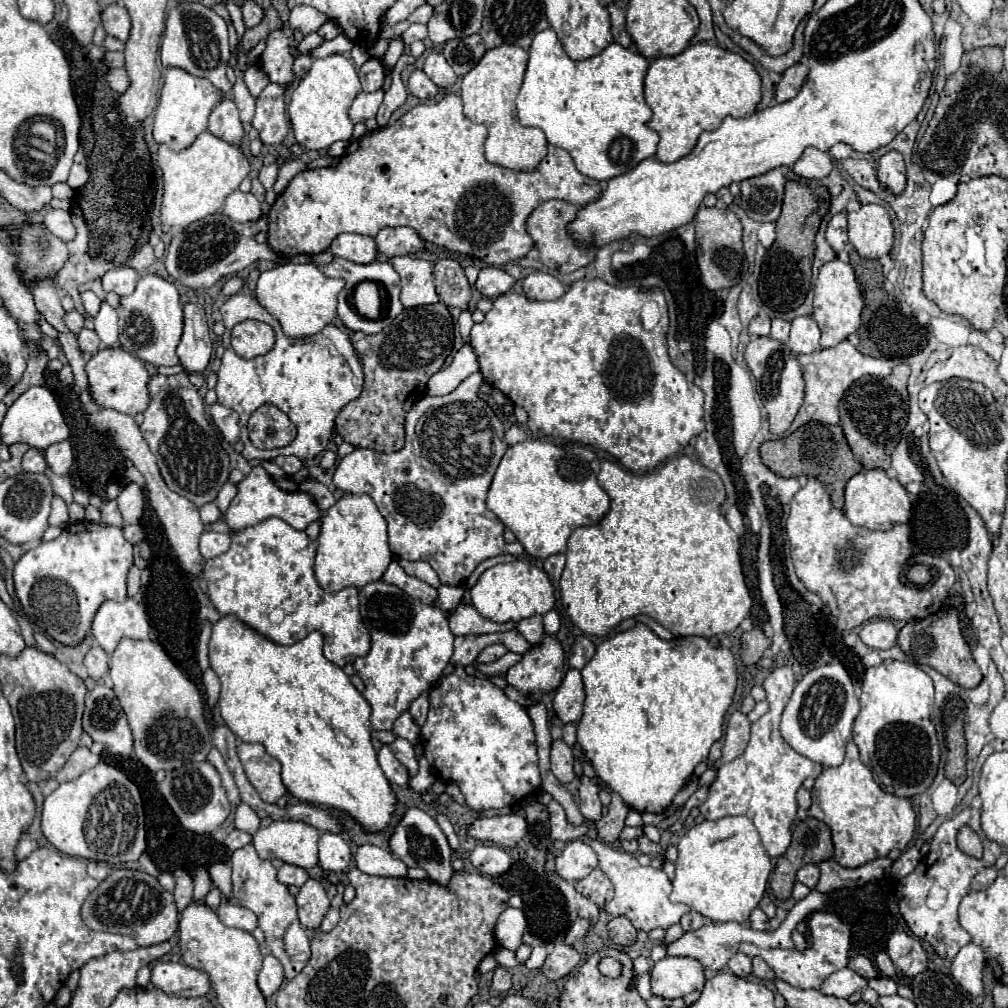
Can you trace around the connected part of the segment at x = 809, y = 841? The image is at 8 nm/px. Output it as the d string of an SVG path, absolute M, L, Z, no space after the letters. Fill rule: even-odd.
M808 816L798 822L792 832L792 844L786 854L782 854L776 862L776 868L770 876L770 890L778 900L788 900L792 896L792 886L796 882L796 872L804 864L820 864L830 860L834 852L830 828Z

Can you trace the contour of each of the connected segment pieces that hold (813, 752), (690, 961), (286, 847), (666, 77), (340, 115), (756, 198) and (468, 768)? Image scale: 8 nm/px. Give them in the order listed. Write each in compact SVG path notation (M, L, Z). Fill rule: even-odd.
M832 662L810 670L794 688L792 698L782 714L782 738L802 756L822 766L840 766L844 746L852 734L852 722L858 716L860 704L854 696L854 684L840 662Z
M670 958L656 962L652 968L652 994L674 1000L694 990L702 990L706 976L704 966L694 958Z
M278 820L254 834L254 848L260 858L278 858L304 870L318 866L320 832L306 822Z
M698 42L678 56L654 60L646 74L644 96L654 112L650 128L660 134L656 158L676 162L694 150L704 130L716 130L726 116L752 114L762 100L762 80L754 64L740 54Z
M342 54L316 58L312 68L296 86L288 104L288 116L296 142L306 150L328 150L338 140L352 140L354 122L348 116L348 108L360 90L360 80L352 60Z
M778 168L756 178L748 178L740 182L740 206L756 222L774 222L780 216L784 184L786 180Z
M456 668L450 676L432 688L428 720L422 726L422 744L426 758L440 780L456 782L466 798L466 806L476 812L518 804L522 798L536 794L540 788L534 726L526 708L510 700L484 676L470 676L464 668Z

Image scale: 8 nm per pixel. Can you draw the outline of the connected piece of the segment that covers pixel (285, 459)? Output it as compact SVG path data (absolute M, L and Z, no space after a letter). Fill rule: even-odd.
M278 456L272 460L274 464L278 464L286 476L292 476L296 474L300 468L302 468L302 462L296 458L296 456Z

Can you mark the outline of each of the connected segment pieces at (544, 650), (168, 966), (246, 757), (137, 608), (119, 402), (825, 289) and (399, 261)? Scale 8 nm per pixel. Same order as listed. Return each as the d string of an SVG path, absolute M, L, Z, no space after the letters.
M534 614L526 620L520 620L516 624L516 630L528 640L528 644L532 646L518 664L514 664L508 672L506 672L506 682L510 686L514 686L516 690L524 692L524 694L534 694L534 692L552 692L560 686L562 678L564 678L564 650L562 644L558 642L558 638L550 636L544 632L542 626L542 616Z
M156 962L156 966L152 968L152 984L166 994L186 998L206 996L210 990L210 980L206 972L180 962Z
M244 742L238 744L238 756L250 784L258 790L260 798L268 804L274 804L286 792L280 780L278 760L268 756L262 744L244 744Z
M126 598L124 602L106 600L92 620L90 634L108 654L114 652L118 640L124 636L146 640L150 636L146 610L134 598Z
M102 348L100 352L96 352L88 360L86 374L88 374L92 398L100 406L124 412L128 416L136 416L136 414L144 412L144 408L148 408L148 400L150 400L148 380L150 380L150 374L144 366L144 362L136 356L132 356L130 352L126 352L122 348Z
M840 258L824 264L820 268L814 290L816 290L816 296L814 296L812 318L818 322L820 332L822 332L820 346L832 348L832 346L840 344L842 340L846 340L848 334L852 334L860 328L860 314L862 314L862 308L864 308L864 300L862 300L858 284L856 284L856 276L854 276L852 266L842 262Z
M378 254L380 262L390 262L402 280L402 294L400 302L404 308L414 308L422 304L438 304L438 294L434 288L432 266L426 260L410 258L410 256L394 256L388 258Z

